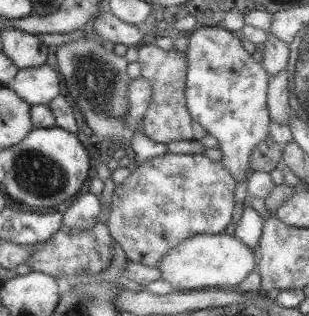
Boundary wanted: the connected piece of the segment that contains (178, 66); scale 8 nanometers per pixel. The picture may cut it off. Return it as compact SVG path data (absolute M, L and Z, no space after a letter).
M151 44L138 45L137 61L141 77L146 79L152 93L148 109L141 121L141 131L153 141L166 144L173 140L200 140L206 133L203 127L191 119L187 111L184 91L186 57L179 50L163 50Z

